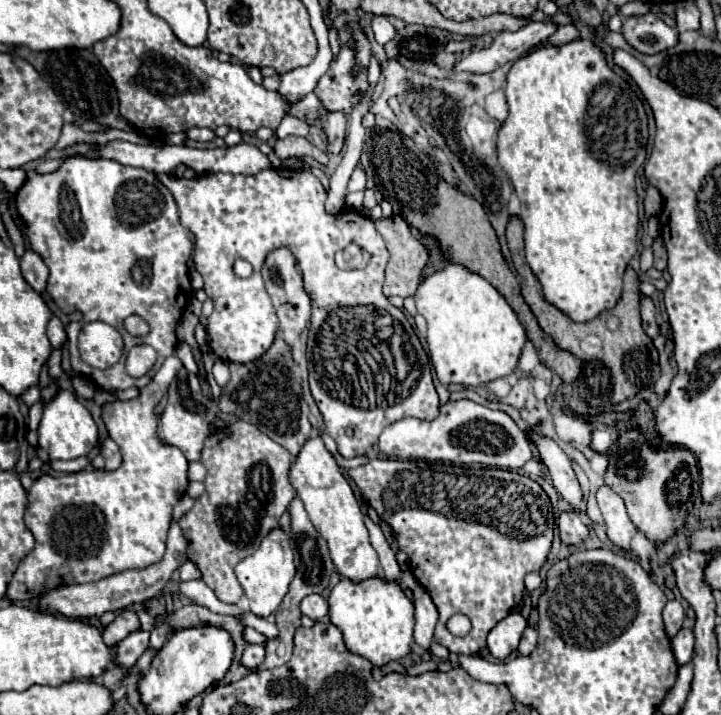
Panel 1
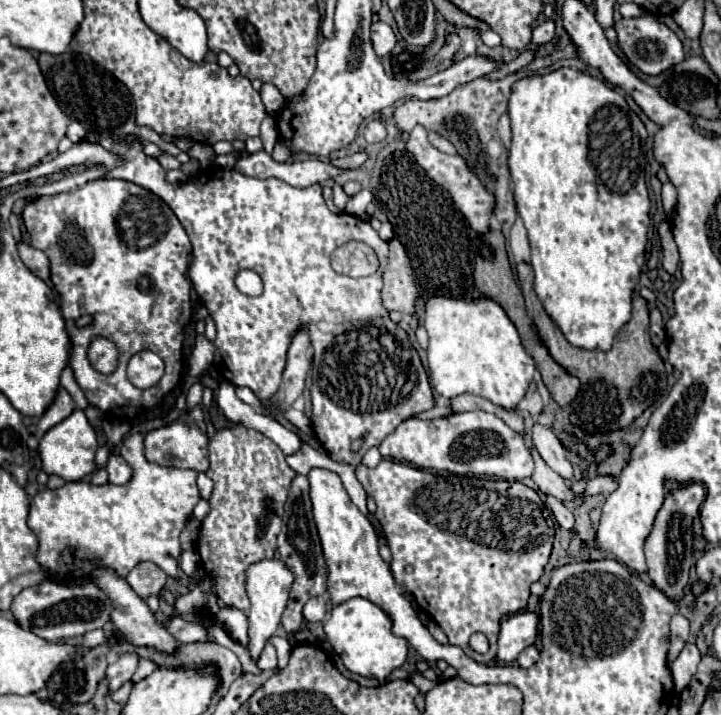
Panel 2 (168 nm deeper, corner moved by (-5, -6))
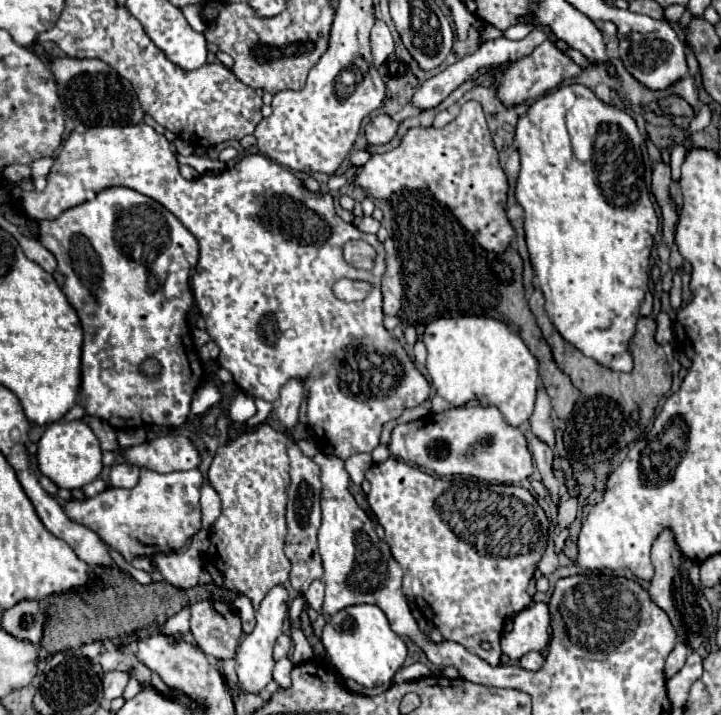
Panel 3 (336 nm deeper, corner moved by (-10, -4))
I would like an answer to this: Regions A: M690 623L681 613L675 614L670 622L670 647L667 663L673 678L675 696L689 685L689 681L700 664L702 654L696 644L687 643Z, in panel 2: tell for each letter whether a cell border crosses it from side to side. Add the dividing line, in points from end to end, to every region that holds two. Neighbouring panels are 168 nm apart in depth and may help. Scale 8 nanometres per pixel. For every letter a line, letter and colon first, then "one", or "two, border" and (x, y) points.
A: two, border (686, 642), (674, 660), (668, 663)

